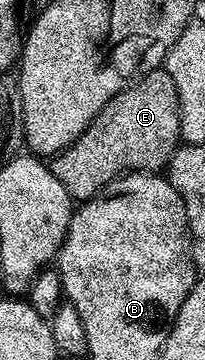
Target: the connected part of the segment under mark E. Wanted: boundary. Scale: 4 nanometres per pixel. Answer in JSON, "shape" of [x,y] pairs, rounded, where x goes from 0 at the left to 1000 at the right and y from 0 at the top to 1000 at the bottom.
{"shape":[[[800,192],[732,197],[678,219],[624,231],[620,244],[576,253],[473,314],[463,333],[424,350],[415,369],[346,406],[288,422],[244,444],[249,478],[317,514],[351,556],[420,558],[551,497],[576,497],[605,481],[776,481],[815,461],[844,436],[854,411],[883,389],[868,353],[868,264],[844,217]]]}

